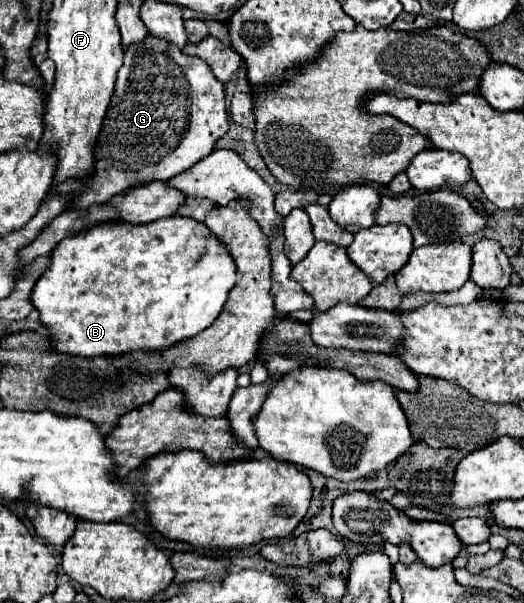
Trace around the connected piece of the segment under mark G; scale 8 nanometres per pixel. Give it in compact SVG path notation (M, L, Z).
M148 35L142 45L124 47L124 65L118 71L114 95L110 99L102 129L94 147L94 171L86 181L68 179L56 187L58 193L72 195L68 209L88 209L90 205L102 205L110 197L124 193L132 187L150 181L166 181L174 175L190 169L200 159L214 151L216 141L228 131L228 113L222 93L222 83L214 77L210 67L196 55L186 55L174 43Z

